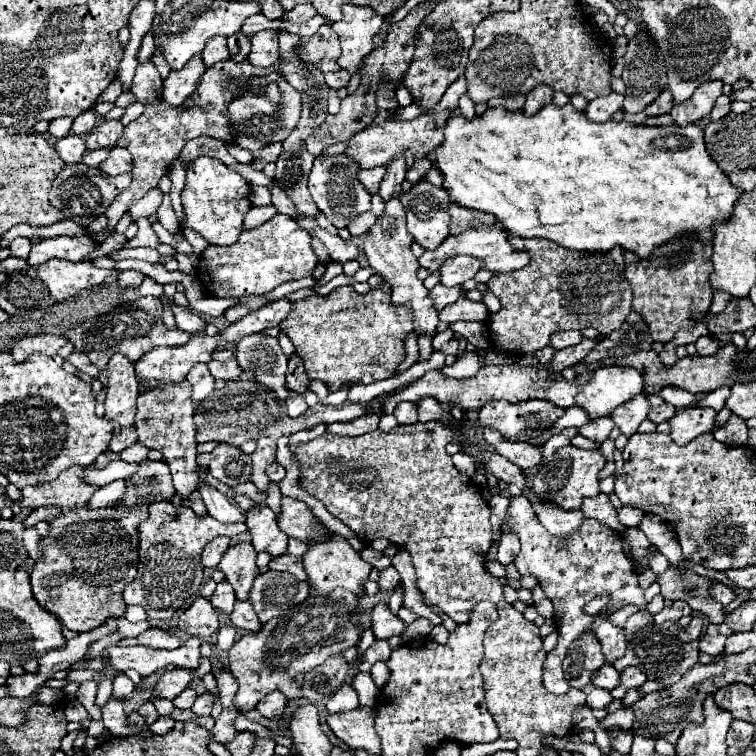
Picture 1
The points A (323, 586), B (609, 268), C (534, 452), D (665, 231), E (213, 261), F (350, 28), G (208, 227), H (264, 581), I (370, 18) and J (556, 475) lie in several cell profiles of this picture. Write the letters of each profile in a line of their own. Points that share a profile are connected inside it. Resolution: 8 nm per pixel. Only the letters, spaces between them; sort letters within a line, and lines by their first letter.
A
B
C
D
E
F I
G
H
J

